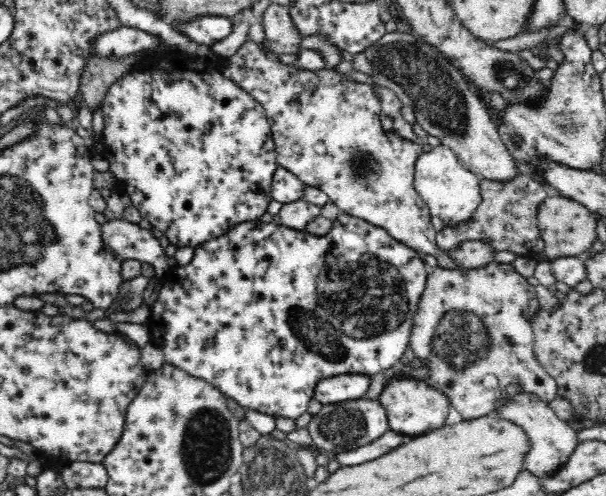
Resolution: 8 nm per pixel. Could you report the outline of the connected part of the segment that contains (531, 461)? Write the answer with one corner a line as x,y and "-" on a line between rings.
525,391
515,393
508,401
496,408
495,414
523,429
531,443
531,450
527,452
524,460
525,469
539,479
557,474
557,470
565,466
565,462
569,461
569,456
573,454
573,450
579,444
576,435
577,424
561,420
548,402
533,393

